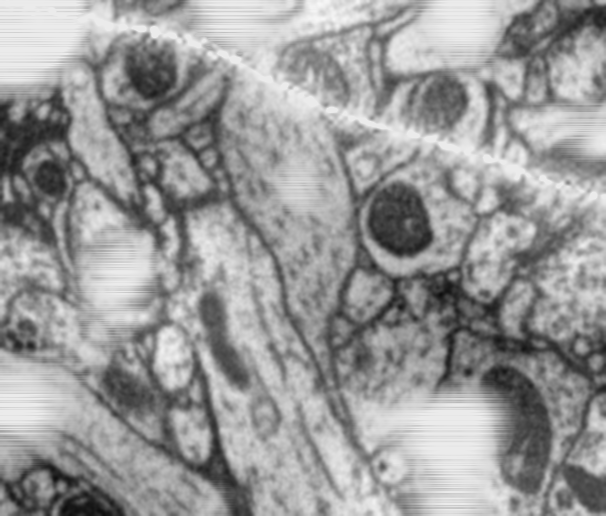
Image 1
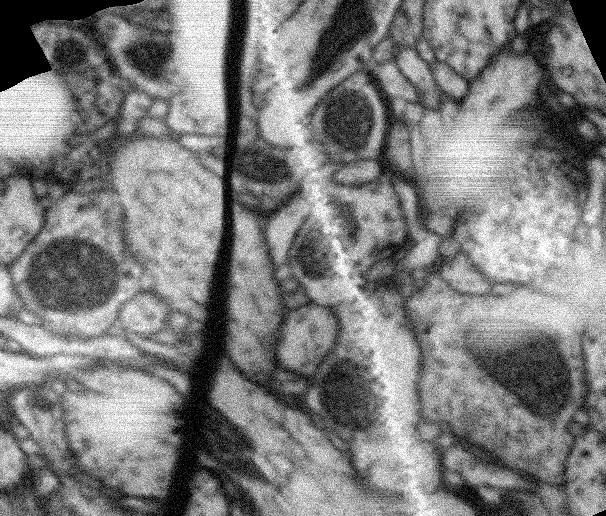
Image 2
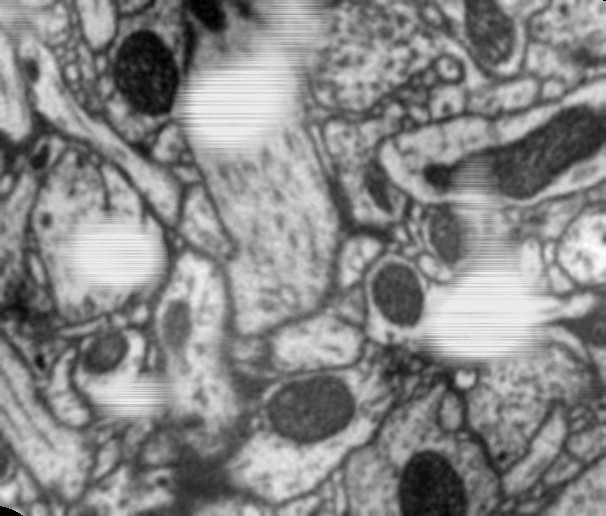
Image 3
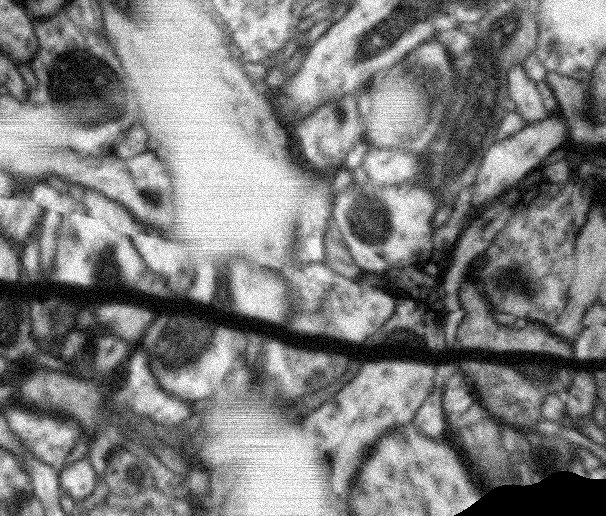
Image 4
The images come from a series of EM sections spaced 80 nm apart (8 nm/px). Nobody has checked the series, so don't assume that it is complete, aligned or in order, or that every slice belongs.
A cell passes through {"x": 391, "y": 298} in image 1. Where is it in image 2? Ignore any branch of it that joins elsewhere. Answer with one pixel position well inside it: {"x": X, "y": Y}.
{"x": 312, "y": 332}

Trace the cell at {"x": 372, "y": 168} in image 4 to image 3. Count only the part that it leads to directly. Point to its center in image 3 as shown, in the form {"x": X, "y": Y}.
{"x": 430, "y": 266}

